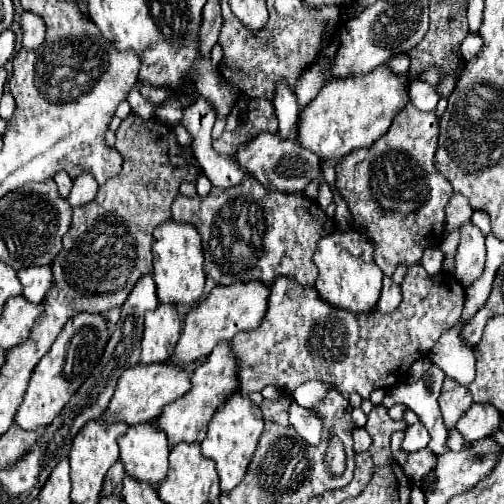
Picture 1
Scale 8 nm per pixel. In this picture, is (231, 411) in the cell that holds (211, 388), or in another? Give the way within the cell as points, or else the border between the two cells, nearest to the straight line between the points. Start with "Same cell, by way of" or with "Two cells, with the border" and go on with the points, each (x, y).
Two cells, with the border (201, 443), (206, 437), (208, 424), (216, 410), (238, 390)

